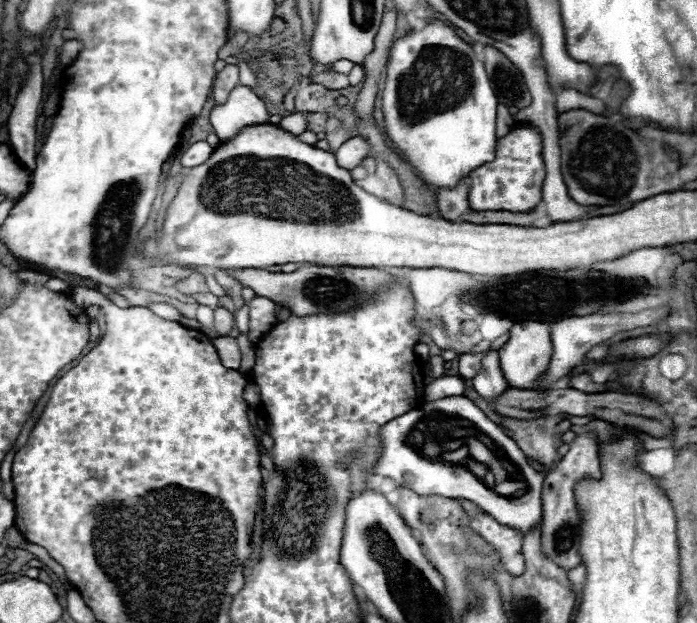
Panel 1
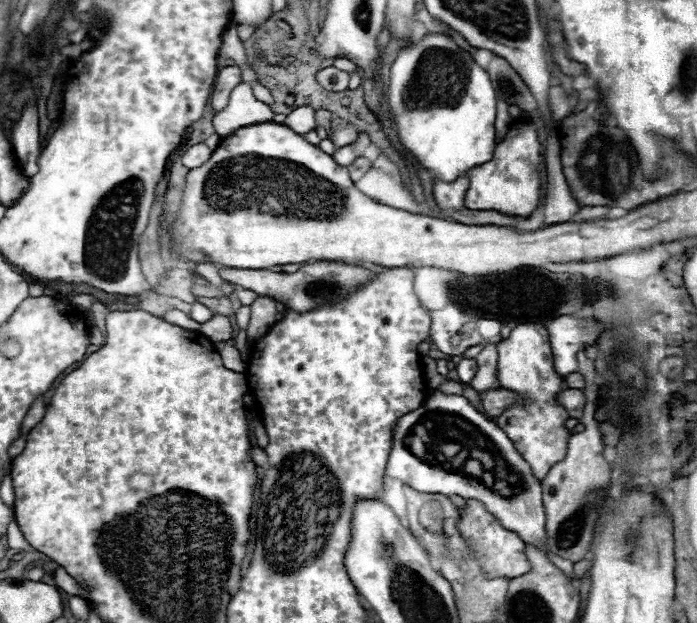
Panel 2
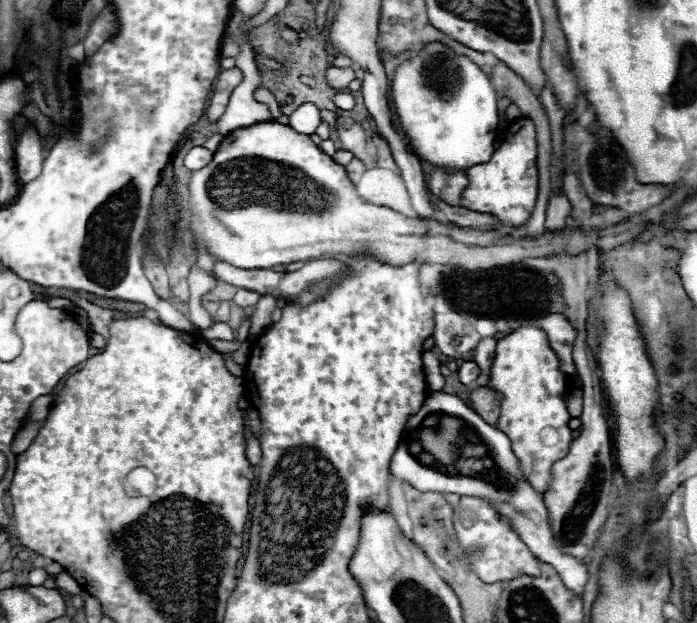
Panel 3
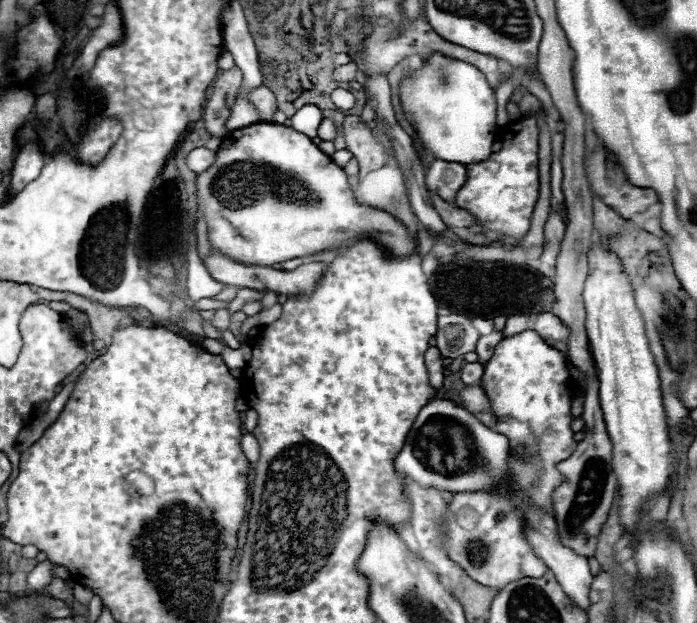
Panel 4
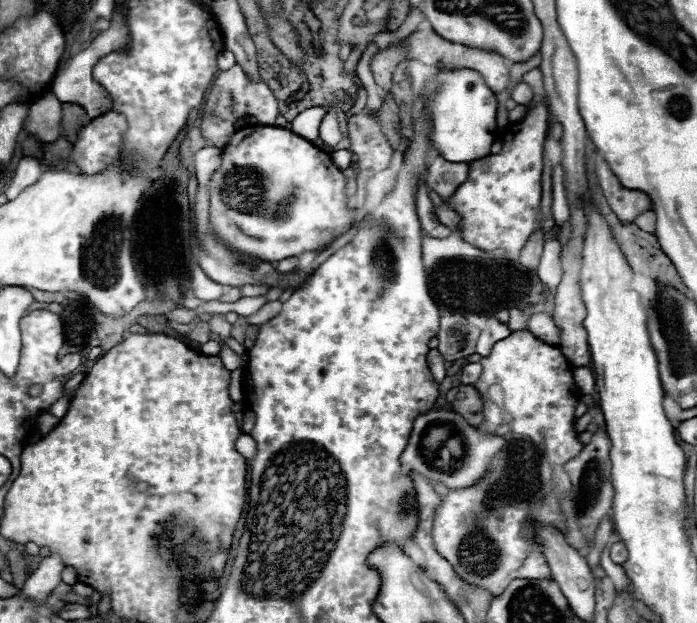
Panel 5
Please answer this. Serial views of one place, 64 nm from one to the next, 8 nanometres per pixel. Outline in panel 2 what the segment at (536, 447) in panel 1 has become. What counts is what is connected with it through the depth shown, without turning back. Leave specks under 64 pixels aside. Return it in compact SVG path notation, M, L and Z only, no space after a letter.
M518 324L512 328L510 338L498 346L498 380L500 386L526 396L528 406L514 406L498 418L498 426L510 436L516 450L532 468L552 468L566 456L566 444L570 438L564 422L568 412L556 404L562 376L554 372L554 356L550 348L548 330L542 324Z

